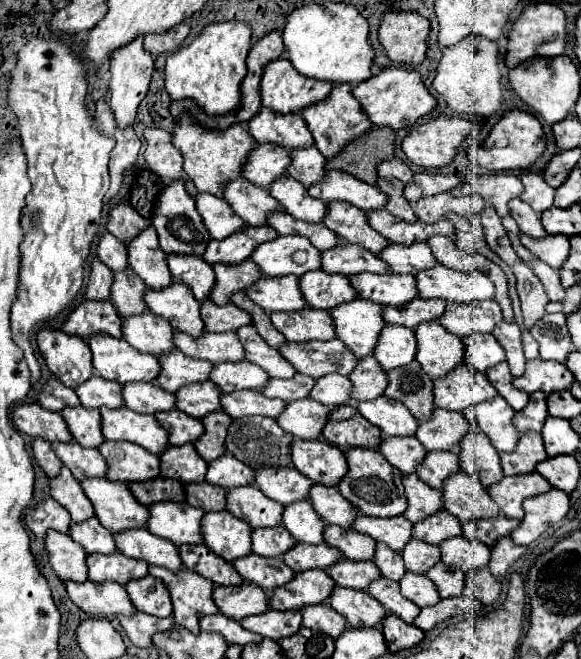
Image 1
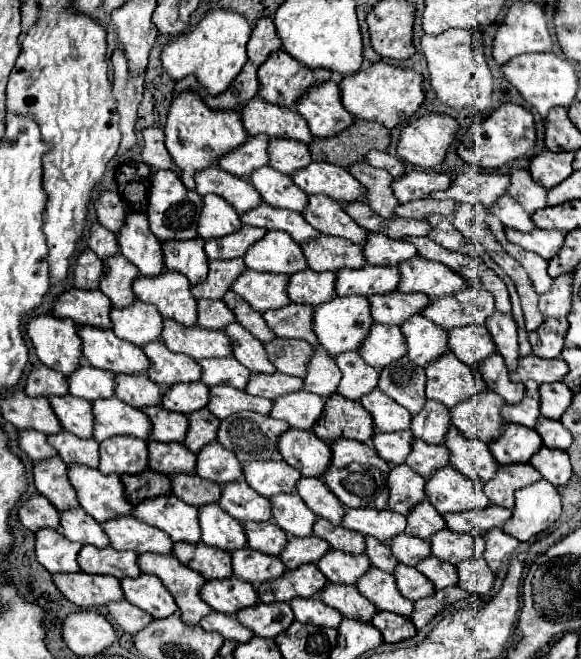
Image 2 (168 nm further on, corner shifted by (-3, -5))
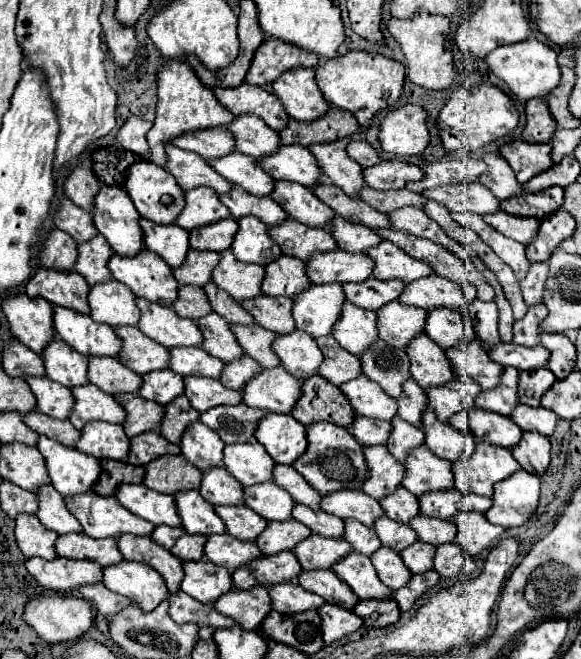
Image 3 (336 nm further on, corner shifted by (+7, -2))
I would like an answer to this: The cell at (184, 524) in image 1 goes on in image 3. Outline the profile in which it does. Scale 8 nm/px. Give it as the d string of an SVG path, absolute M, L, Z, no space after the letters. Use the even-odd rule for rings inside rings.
M122 485L116 491L116 499L134 515L150 521L152 525L180 527L178 509L172 495L160 495L146 485Z

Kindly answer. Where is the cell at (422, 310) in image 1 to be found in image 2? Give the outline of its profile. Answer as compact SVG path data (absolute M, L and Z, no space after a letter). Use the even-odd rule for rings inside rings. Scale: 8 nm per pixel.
M388 292L388 294L372 294L368 296L370 314L380 324L396 324L400 326L412 314L420 314L420 310L430 302L426 294L420 292Z

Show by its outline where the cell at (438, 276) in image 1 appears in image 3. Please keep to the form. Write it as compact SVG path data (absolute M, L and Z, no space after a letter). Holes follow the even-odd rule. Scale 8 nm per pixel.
M382 241L380 245L368 251L368 257L374 261L374 277L382 281L400 279L402 283L412 283L416 279L434 275L430 265L424 261L412 259L392 241Z

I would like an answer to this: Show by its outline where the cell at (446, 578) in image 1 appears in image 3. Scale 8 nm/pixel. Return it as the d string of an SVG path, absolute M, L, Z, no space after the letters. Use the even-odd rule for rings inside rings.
M416 541L416 545L410 545L408 549L404 549L404 553L400 553L402 561L406 563L406 567L412 573L426 573L430 569L434 569L434 547L422 541Z

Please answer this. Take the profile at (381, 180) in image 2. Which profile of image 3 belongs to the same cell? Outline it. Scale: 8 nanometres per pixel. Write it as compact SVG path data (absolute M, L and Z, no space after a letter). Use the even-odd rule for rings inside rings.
M342 139L336 143L326 145L312 145L310 151L314 153L320 169L328 177L328 181L340 187L346 195L360 199L360 191L366 187L362 177L362 165L348 157L346 145L350 139Z

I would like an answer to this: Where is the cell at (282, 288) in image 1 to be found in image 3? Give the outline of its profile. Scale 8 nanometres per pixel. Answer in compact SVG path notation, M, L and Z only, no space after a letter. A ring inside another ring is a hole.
M230 249L222 253L222 261L212 273L212 281L214 275L216 275L216 285L228 291L236 301L246 301L262 295L264 267L236 261Z

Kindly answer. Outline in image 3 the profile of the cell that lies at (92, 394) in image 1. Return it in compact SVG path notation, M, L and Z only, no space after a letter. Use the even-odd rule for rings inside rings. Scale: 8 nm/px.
M56 339L42 357L46 375L52 381L70 389L88 383L88 359L68 347L64 341Z

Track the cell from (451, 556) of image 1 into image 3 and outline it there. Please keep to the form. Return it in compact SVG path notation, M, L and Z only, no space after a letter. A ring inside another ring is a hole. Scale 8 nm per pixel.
M422 513L410 521L410 527L416 531L420 541L426 541L434 547L444 543L454 543L456 539L456 525L450 521L440 521L434 517L424 517Z

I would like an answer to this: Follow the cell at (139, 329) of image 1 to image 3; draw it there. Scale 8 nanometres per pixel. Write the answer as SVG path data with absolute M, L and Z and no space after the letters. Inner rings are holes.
M116 279L90 287L88 305L92 309L90 317L96 323L106 323L114 329L126 325L134 327L140 321L140 309L136 307L134 293Z

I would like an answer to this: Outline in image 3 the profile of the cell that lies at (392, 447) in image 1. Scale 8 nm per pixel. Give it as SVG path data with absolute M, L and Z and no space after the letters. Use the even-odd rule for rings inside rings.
M356 417L350 431L352 431L354 437L358 437L358 443L364 445L364 447L386 445L388 437L390 437L390 431L392 431L392 425L388 421Z

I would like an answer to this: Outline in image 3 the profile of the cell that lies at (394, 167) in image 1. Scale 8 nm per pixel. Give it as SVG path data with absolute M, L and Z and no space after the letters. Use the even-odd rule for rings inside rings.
M350 141L348 147L346 147L348 155L360 163L362 167L372 167L372 165L378 165L382 159L378 157L376 149L368 143L368 141Z

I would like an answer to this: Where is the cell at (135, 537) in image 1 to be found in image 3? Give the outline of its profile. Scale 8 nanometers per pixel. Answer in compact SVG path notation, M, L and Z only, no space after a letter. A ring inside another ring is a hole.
M96 493L66 497L66 507L82 523L84 533L94 539L118 539L126 533L148 537L154 531L154 525L150 521L144 521L142 517L130 513L114 497L106 499Z

